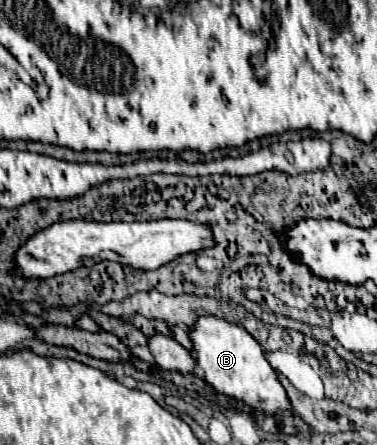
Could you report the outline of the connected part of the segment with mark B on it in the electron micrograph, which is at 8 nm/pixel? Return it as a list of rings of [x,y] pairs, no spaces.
[[[202,315],[190,327],[188,337],[196,357],[196,371],[214,391],[244,401],[268,415],[274,415],[280,409],[290,409],[290,401],[276,377],[276,371],[266,361],[260,343],[242,325],[214,315]]]

